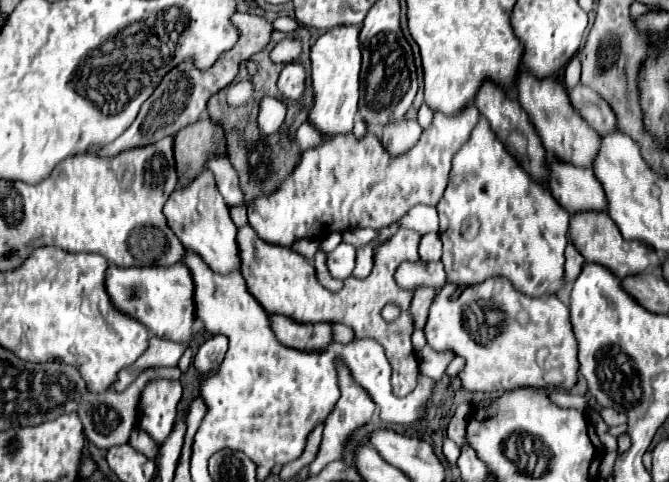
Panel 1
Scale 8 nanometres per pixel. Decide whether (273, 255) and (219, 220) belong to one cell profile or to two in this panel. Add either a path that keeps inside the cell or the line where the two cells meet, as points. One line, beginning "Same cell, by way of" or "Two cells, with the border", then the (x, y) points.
Two cells, with the border (239, 227), (237, 239), (241, 254), (240, 272)

